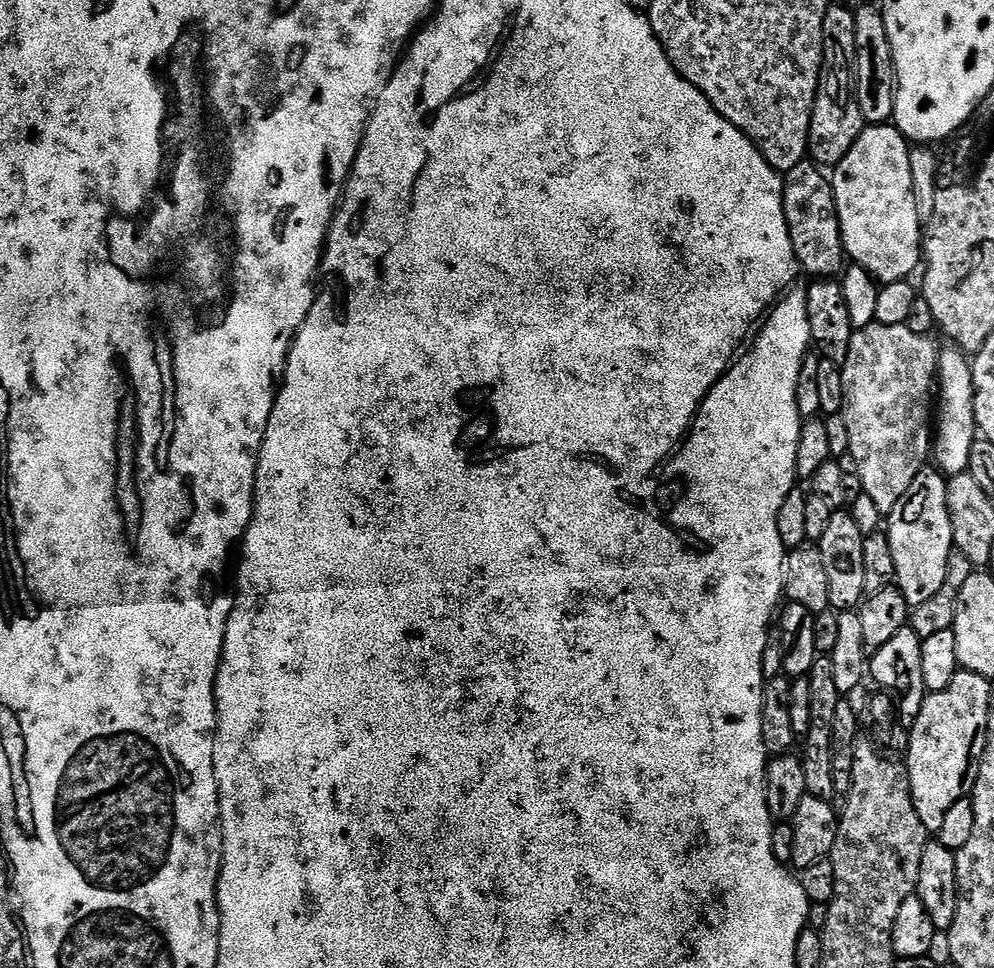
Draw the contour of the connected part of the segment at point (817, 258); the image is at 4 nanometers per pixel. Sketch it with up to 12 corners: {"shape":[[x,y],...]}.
{"shape":[[805,158],[784,176],[784,213],[808,278],[846,255],[832,181]]}

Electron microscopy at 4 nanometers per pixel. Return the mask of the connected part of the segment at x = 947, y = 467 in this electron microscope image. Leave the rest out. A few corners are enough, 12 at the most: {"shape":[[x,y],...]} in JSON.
{"shape":[[965,353],[938,356],[934,464],[968,471],[978,439]]}

